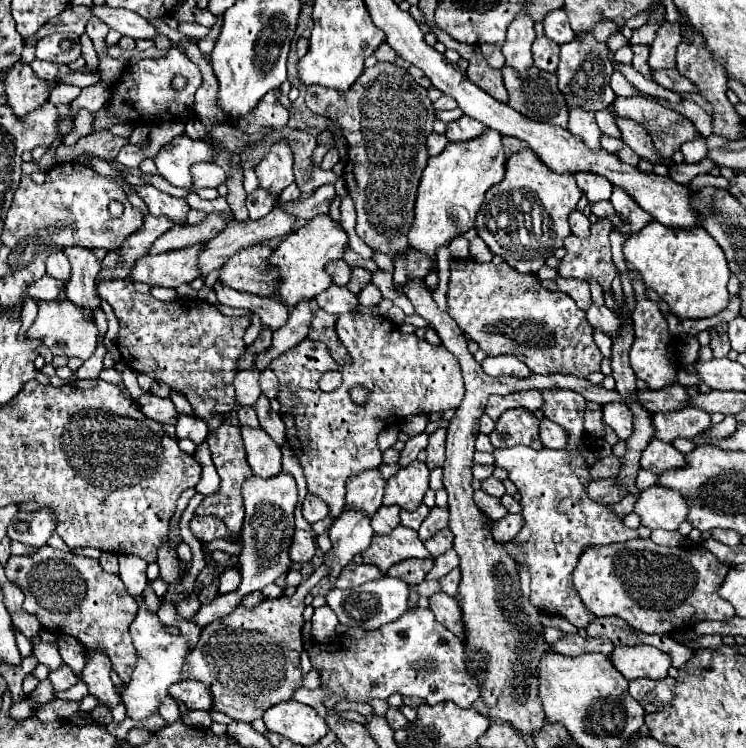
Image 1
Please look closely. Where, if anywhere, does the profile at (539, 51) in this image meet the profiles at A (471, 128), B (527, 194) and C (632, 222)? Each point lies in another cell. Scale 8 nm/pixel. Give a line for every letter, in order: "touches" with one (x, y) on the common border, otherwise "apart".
A: apart
B: apart
C: apart

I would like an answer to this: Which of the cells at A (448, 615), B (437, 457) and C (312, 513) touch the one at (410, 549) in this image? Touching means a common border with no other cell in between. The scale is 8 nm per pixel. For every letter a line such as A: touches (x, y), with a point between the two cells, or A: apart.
A: apart
B: apart
C: apart

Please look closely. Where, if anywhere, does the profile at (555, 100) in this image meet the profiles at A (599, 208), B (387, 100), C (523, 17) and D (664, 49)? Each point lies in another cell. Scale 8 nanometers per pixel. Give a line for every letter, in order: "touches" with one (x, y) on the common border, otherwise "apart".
A: apart
B: apart
C: touches (517, 70)
D: apart

